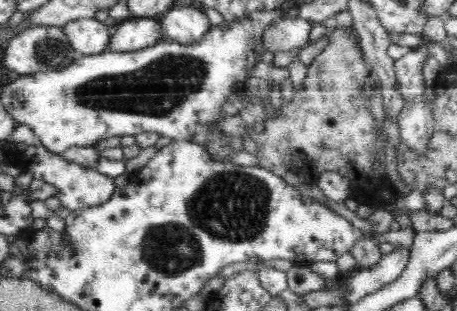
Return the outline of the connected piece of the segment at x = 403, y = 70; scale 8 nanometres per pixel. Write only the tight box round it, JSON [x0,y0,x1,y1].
[394,44,429,103]

